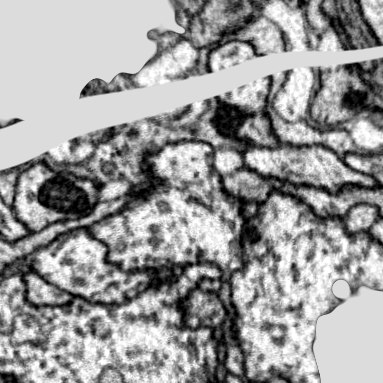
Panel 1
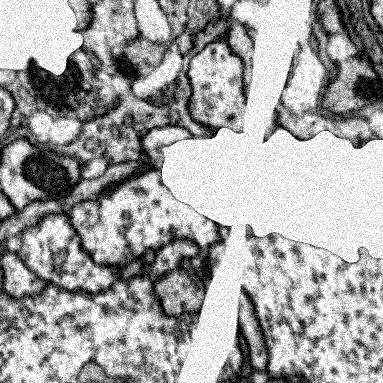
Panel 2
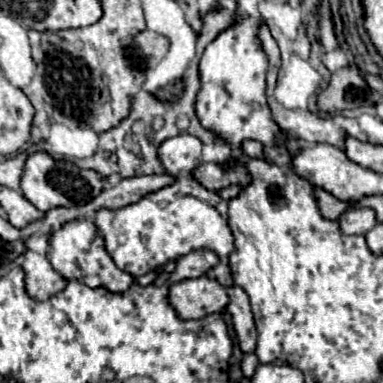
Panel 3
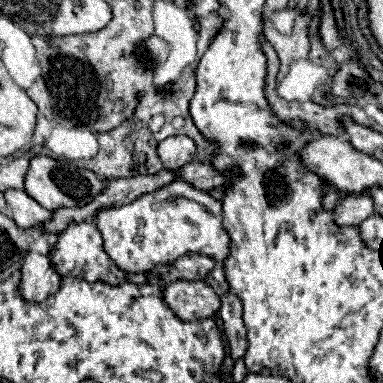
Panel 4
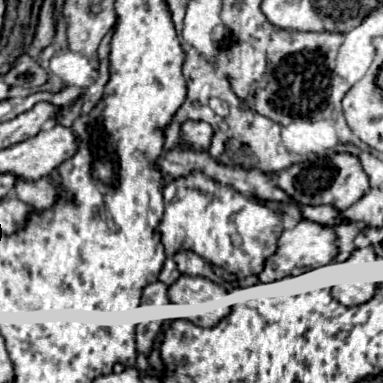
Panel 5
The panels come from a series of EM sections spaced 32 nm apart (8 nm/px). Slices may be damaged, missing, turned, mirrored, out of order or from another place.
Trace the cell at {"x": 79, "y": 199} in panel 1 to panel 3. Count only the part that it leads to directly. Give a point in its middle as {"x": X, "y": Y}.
{"x": 48, "y": 184}

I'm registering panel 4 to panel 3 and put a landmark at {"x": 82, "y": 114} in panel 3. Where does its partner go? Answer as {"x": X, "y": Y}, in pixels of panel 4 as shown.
{"x": 81, "y": 112}

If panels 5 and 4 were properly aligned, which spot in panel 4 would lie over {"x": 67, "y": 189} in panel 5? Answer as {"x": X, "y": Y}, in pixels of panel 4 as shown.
{"x": 317, "y": 207}

